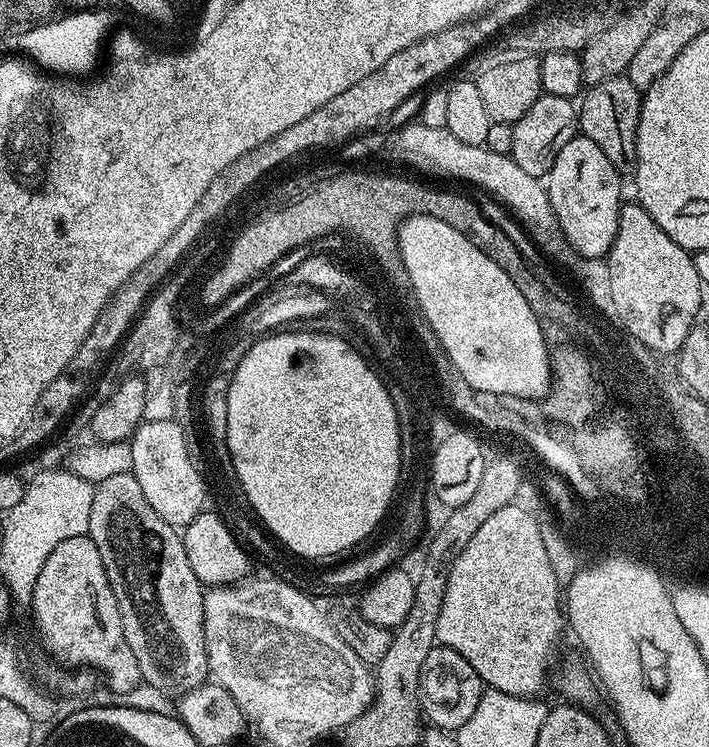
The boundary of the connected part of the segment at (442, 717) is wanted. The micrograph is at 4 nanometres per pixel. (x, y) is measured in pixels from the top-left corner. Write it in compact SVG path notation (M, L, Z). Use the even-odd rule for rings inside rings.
M443 646L432 648L430 654L426 654L420 675L420 707L429 725L445 730L460 728L462 722L467 722L470 714L474 714L485 691L480 675L462 654Z

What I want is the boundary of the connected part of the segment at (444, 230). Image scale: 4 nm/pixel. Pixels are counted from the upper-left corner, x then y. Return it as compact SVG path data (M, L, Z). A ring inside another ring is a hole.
M410 216L403 221L398 229L398 252L399 248L398 259L408 272L412 292L416 296L417 302L422 304L425 318L429 319L430 324L435 327L436 335L443 337L446 350L451 352L454 366L458 368L458 374L466 380L469 387L479 386L481 389L491 392L524 392L524 396L531 397L535 395L535 392L543 392L546 397L549 395L550 389L553 387L550 344L544 341L544 332L540 329L541 321L534 314L534 310L530 310L524 292L518 290L518 286L514 286L510 274L506 274L506 270L502 270L502 266L498 266L498 262L494 262L489 256L482 254L482 250L478 250L478 246L474 246L474 242L470 242L470 238L466 238L458 230L454 230L454 226L446 226L446 222L433 216Z

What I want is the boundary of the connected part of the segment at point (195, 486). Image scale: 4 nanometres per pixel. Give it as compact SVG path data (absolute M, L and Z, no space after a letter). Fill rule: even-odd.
M175 419L143 421L139 425L130 438L133 460L131 472L138 479L138 484L142 487L147 502L157 511L158 516L172 527L185 528L205 509L204 500L207 501L208 488L204 479L202 479L201 471L192 465L187 448L187 431L184 432L177 422Z

